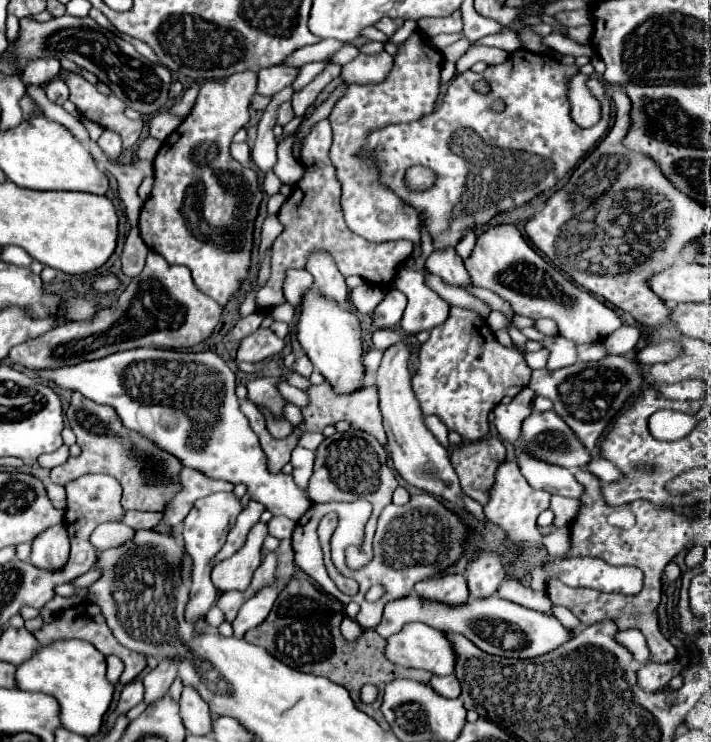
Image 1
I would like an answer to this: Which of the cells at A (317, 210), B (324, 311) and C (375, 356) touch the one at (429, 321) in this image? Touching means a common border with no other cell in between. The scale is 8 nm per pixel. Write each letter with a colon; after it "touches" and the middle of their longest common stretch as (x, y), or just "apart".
A: touches (398, 267)
B: apart
C: apart

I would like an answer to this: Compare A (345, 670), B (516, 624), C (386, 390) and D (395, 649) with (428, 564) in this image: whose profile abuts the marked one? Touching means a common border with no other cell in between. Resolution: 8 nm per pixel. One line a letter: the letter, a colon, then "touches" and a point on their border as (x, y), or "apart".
A: touches (335, 597)
B: touches (386, 603)
C: touches (431, 495)
D: apart

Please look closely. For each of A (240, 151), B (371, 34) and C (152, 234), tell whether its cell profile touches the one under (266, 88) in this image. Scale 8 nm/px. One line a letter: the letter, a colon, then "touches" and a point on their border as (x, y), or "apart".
A: apart
B: apart
C: touches (255, 81)

